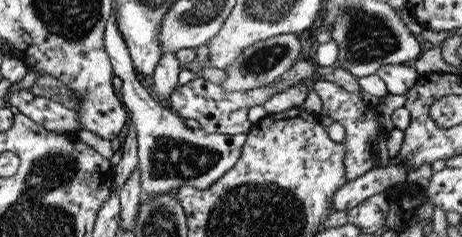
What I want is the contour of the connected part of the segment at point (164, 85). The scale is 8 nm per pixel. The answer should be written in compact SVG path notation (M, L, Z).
M175 52L164 54L147 82L151 87L150 91L153 91L162 102L168 102L179 84L178 77L181 70Z

